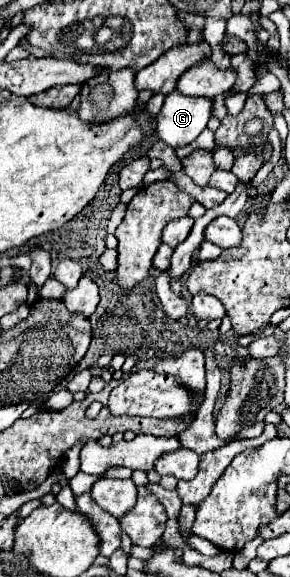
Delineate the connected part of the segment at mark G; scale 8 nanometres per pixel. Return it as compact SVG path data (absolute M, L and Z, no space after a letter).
M173 91L165 97L165 103L157 113L157 137L173 149L185 147L207 127L209 117L209 99L185 97Z

